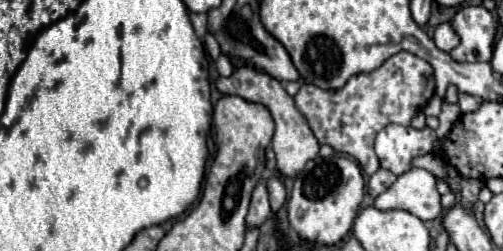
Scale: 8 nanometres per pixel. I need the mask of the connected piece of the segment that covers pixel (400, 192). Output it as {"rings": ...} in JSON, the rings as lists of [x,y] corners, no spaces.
{"rings":[[[411,168],[397,176],[395,184],[375,198],[379,210],[403,208],[423,222],[441,216],[441,194],[437,192],[437,178],[429,170]]]}

